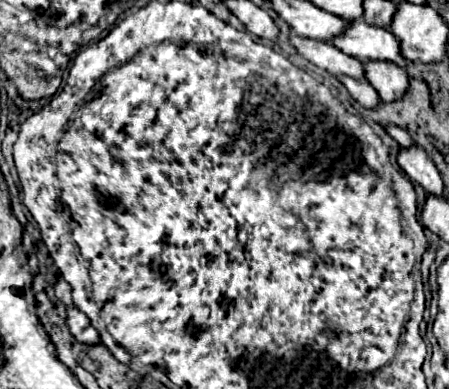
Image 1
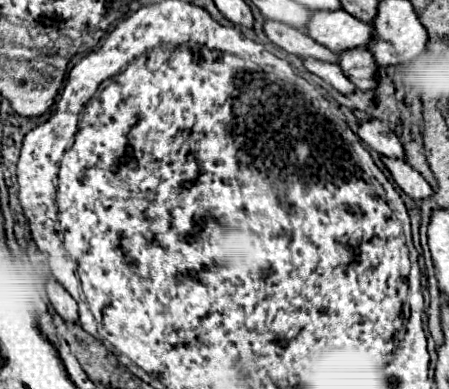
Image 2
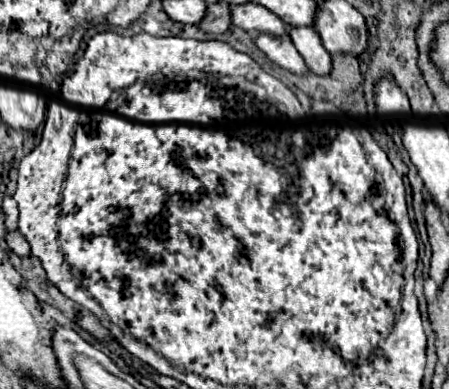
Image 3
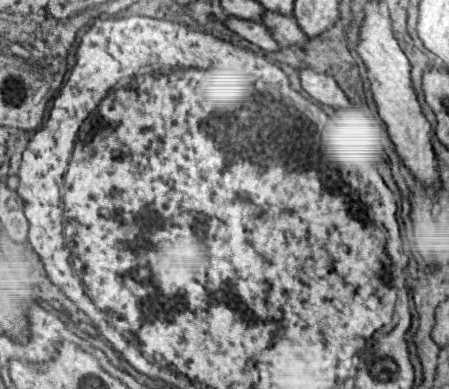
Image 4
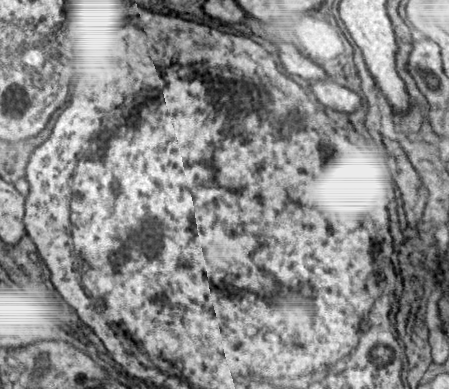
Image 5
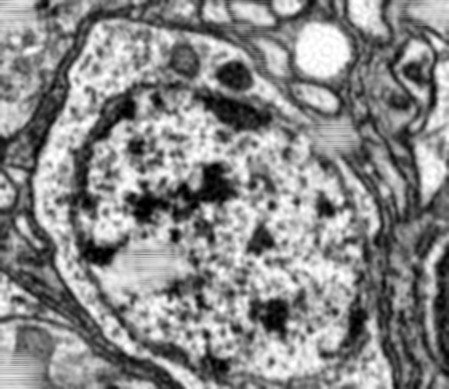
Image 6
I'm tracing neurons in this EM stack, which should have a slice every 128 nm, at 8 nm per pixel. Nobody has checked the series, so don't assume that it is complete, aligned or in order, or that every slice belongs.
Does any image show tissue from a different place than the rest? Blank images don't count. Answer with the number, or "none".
none

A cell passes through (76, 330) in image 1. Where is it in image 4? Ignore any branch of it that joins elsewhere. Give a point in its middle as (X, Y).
(9, 208)

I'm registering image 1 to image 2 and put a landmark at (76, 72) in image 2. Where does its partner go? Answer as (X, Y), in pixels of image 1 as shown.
(75, 64)

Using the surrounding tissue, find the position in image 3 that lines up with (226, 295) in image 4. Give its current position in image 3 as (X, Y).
(231, 276)

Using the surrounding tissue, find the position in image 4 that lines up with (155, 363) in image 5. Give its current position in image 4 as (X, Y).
(153, 351)

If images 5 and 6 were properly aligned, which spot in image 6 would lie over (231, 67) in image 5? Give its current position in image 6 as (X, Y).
(233, 79)

